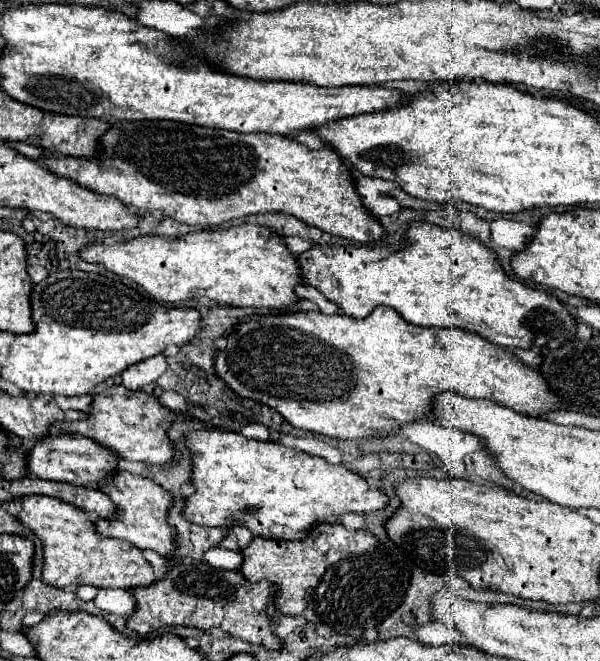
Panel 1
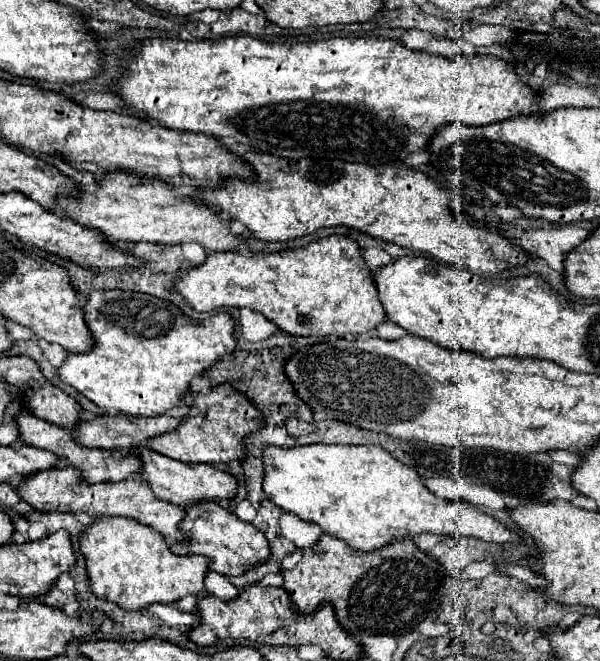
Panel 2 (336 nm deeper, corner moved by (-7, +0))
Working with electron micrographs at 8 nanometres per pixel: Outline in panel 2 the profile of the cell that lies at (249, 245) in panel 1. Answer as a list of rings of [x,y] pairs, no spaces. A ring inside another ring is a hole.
[[[329,236],[321,238],[299,250],[285,250],[275,254],[247,256],[243,252],[213,252],[207,256],[205,264],[191,268],[185,276],[175,282],[181,296],[197,312],[211,312],[215,308],[249,308],[261,312],[267,320],[275,322],[279,330],[291,336],[317,336],[327,338],[335,334],[337,338],[347,338],[349,334],[363,334],[375,330],[385,322],[385,308],[377,296],[373,272],[361,256],[359,244],[349,236]]]

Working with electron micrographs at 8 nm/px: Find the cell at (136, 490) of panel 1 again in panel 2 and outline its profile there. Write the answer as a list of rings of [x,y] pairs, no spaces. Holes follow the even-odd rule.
[[[215,502],[195,504],[187,508],[185,520],[193,524],[193,528],[187,534],[189,538],[185,542],[173,544],[171,550],[175,554],[199,554],[199,556],[211,558],[211,570],[223,576],[241,576],[245,570],[251,570],[267,562],[271,556],[267,538],[255,526],[239,520],[231,510],[225,510]]]

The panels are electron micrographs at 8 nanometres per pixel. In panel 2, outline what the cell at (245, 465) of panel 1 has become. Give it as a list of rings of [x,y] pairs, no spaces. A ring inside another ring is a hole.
[[[309,444],[297,448],[263,448],[265,462],[265,492],[269,498],[285,512],[295,514],[307,522],[315,522],[323,528],[323,532],[347,542],[355,550],[371,552],[391,544],[393,540],[401,540],[405,536],[417,534],[445,534],[445,536],[471,536],[483,542],[519,542],[519,536],[505,528],[493,516],[481,512],[479,508],[467,504],[465,500],[443,500],[431,494],[415,468],[409,468],[395,460],[381,446],[329,446],[329,444]]]

